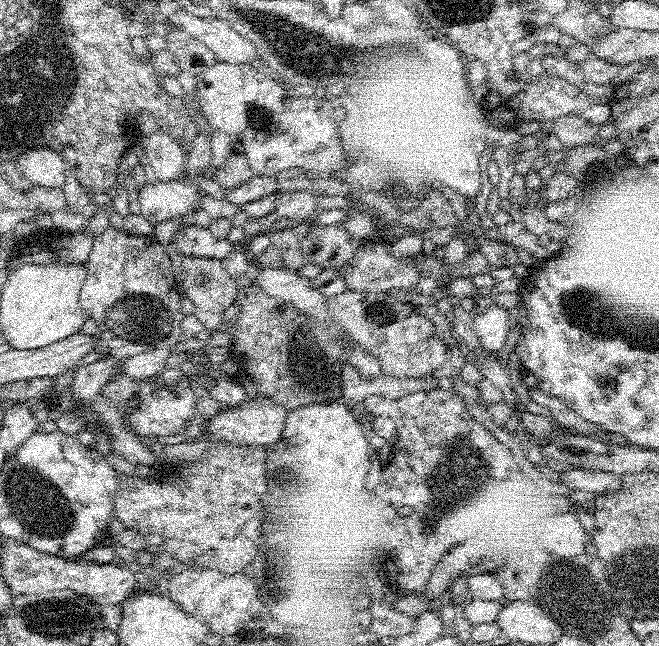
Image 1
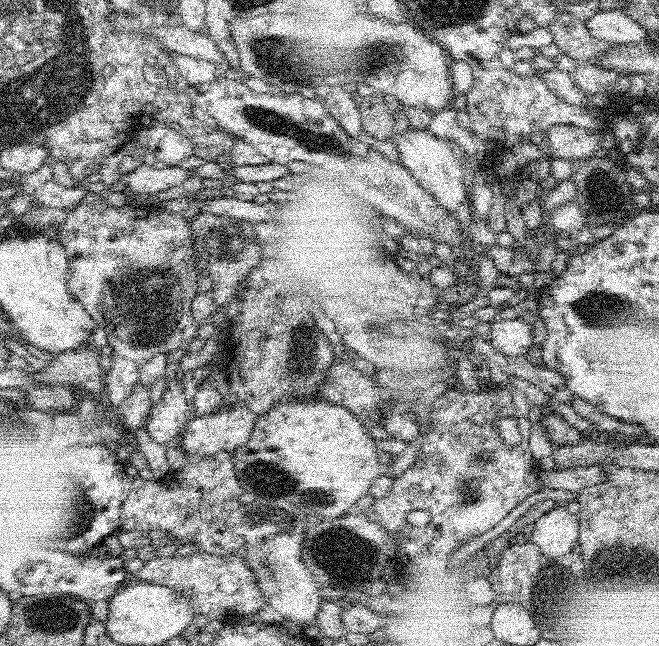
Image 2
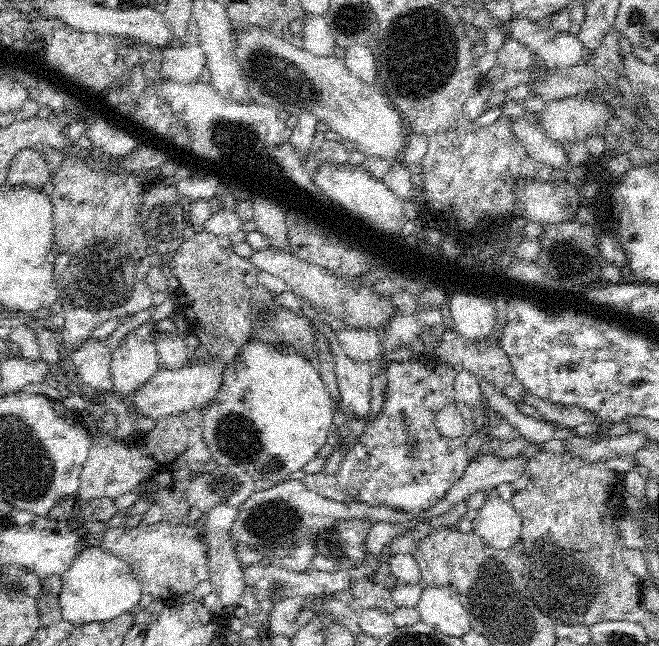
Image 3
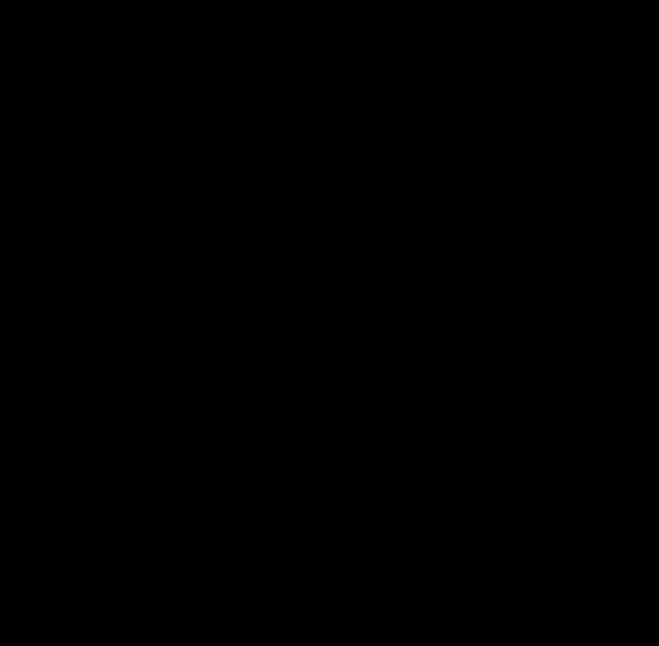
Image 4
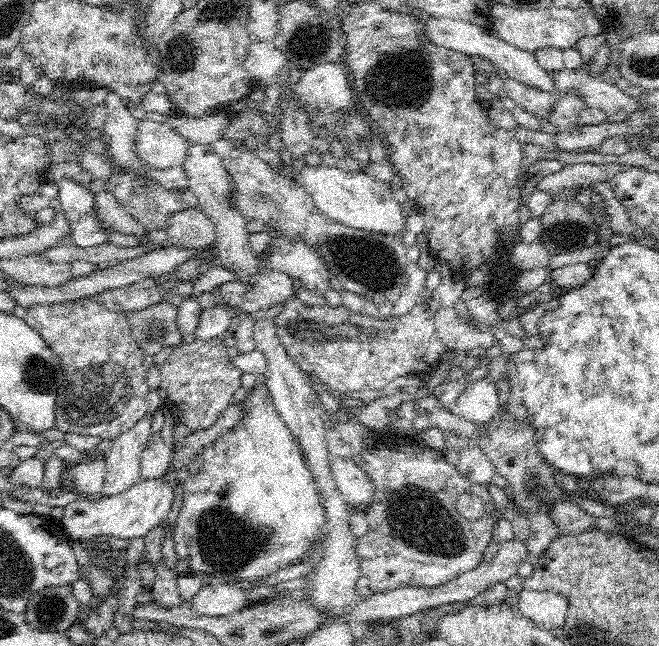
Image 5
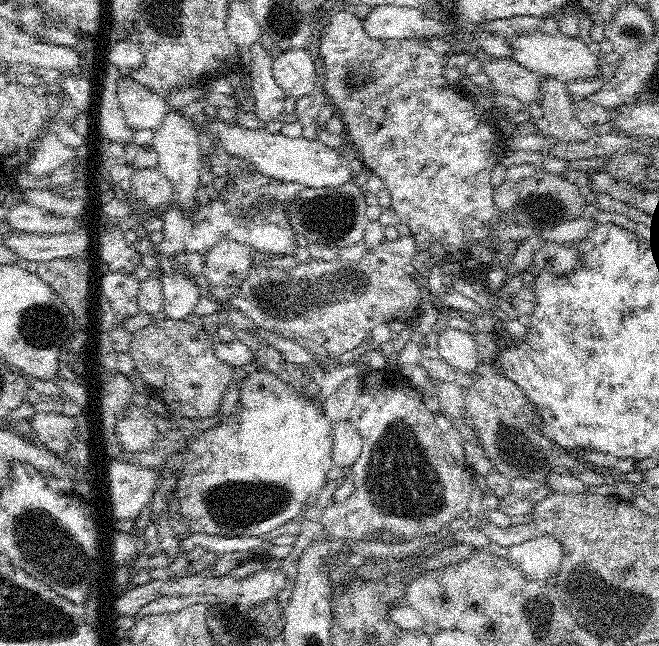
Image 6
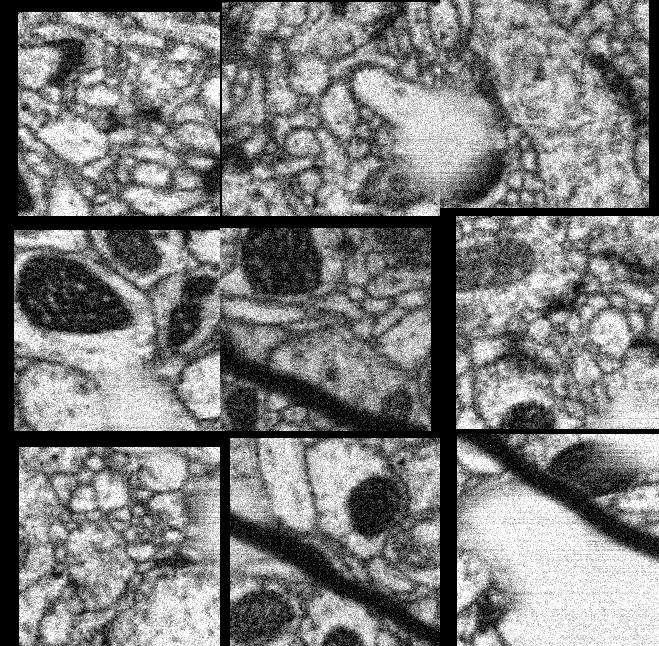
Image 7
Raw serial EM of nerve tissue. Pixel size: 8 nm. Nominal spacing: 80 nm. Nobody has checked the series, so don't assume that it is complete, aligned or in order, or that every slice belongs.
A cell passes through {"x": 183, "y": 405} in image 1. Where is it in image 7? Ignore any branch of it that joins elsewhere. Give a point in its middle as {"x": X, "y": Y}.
{"x": 27, "y": 611}

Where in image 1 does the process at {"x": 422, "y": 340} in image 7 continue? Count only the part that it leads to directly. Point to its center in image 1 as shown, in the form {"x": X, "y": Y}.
{"x": 564, "y": 537}

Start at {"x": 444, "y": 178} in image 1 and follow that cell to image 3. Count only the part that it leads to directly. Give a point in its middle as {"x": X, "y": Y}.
{"x": 372, "y": 205}

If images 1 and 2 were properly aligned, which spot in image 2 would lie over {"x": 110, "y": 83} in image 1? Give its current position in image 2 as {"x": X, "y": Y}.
{"x": 123, "y": 97}

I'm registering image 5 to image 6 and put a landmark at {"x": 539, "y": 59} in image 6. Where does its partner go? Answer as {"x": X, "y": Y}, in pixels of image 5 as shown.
{"x": 562, "y": 87}

